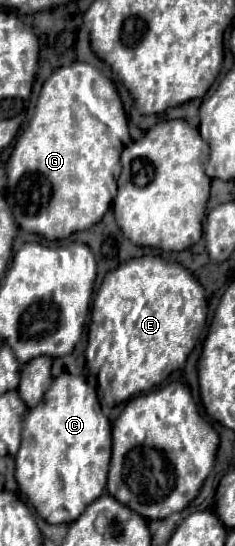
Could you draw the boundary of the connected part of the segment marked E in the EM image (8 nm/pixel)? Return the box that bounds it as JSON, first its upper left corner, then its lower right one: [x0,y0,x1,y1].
[85,255,205,408]

